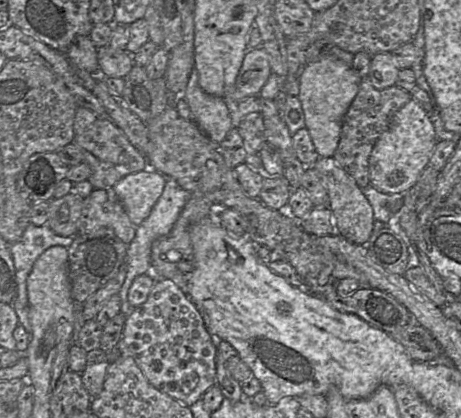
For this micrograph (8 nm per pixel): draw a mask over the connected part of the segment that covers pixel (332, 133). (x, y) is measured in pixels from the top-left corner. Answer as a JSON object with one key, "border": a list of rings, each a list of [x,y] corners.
{"border":[[[329,54],[318,61],[308,63],[299,78],[299,99],[305,119],[305,128],[321,158],[334,155],[346,112],[358,93],[361,78],[342,60]]]}

